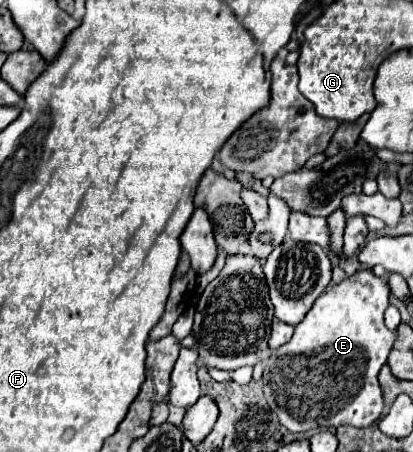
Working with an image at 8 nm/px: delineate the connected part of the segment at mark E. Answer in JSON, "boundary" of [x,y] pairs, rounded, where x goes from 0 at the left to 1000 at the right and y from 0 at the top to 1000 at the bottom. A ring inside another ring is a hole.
{"boundary":[[[891,588],[867,593],[852,611],[770,655],[741,704],[712,726],[712,743],[702,748],[702,757],[663,774],[639,810],[639,881],[649,898],[673,916],[683,942],[692,942],[702,956],[741,956],[760,947],[785,951],[794,942],[814,947],[823,938],[881,947],[920,925],[930,889],[925,863],[915,854],[915,823],[935,805],[935,792],[959,748],[954,735],[944,735],[925,712],[925,695],[935,677],[944,677],[939,659],[939,606],[915,615]]]}

